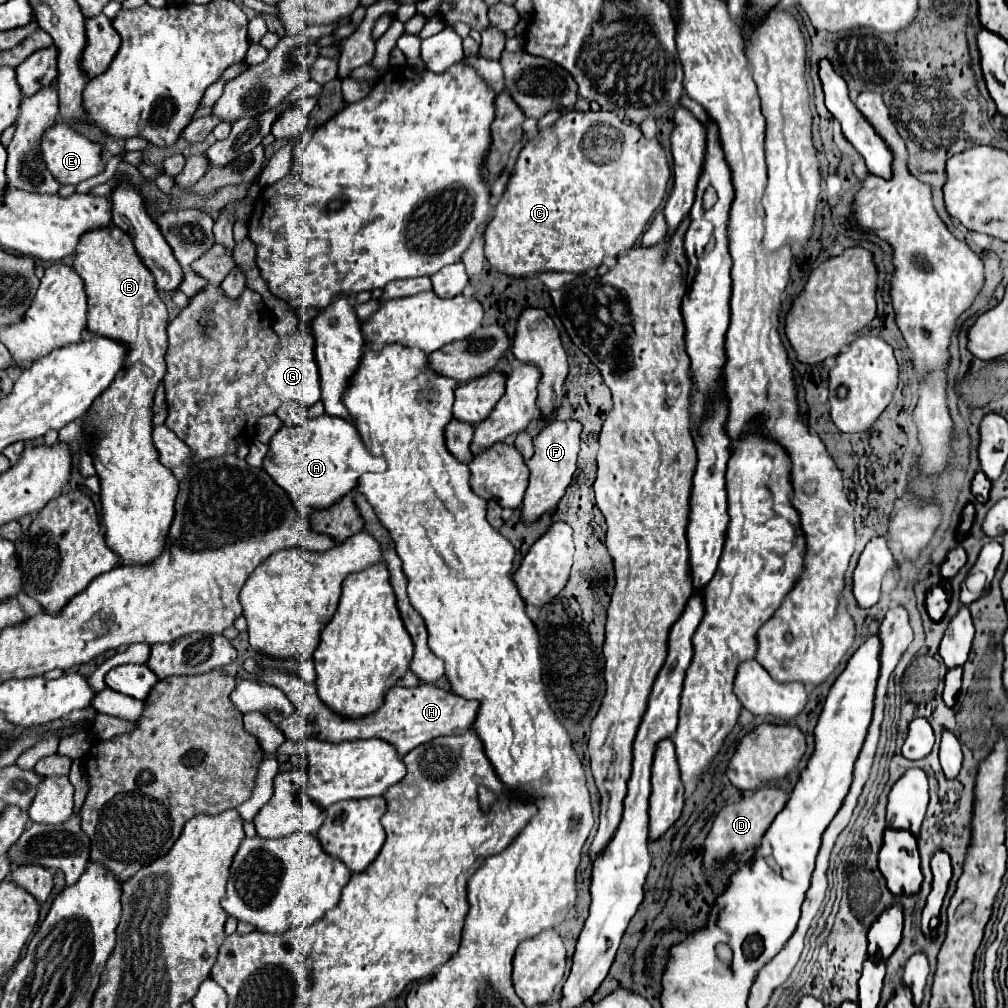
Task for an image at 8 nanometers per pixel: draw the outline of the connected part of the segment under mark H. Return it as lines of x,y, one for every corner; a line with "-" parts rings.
253,660
245,662
245,670
249,674
257,674
259,680
269,682
277,688
281,688
295,704
297,714
291,718
283,718
275,712
267,712
267,716
283,730
285,738
291,740
309,740
309,738
319,738
325,742
347,742
347,740
365,740
365,738
381,738
385,742
391,742
401,756
417,748
419,744
425,744
437,736
457,736
469,730
477,718
479,712
479,702
475,700
465,700
457,694
445,692
433,684
419,684
415,688
405,688
405,686
395,686
385,694
385,702
379,710
357,718
341,718
339,714
331,712
317,696
315,684
305,684
299,676
295,674
285,674
279,670
259,670

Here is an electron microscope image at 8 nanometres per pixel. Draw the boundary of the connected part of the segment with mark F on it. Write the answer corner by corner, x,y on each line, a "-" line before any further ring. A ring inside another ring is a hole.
551,420
535,438
535,454
531,460
527,460
527,468
531,472
529,486
523,500
523,522
535,522
543,512
557,506
561,496
565,494
565,488
571,484
571,478
575,474
577,454
579,454
579,442
581,442
581,424
577,420

